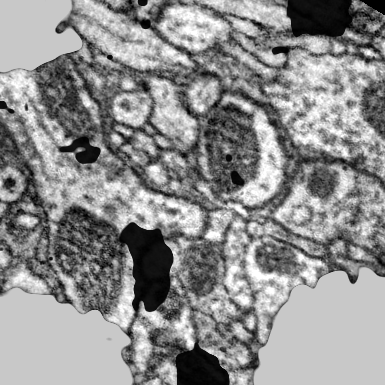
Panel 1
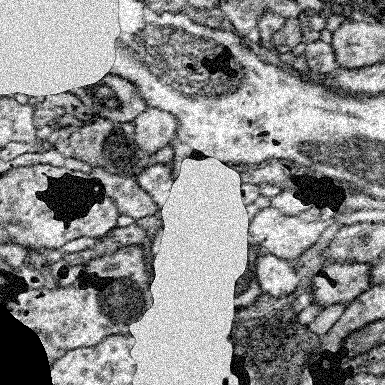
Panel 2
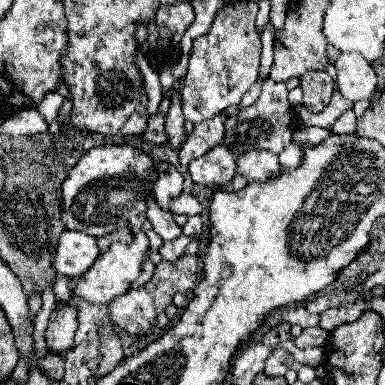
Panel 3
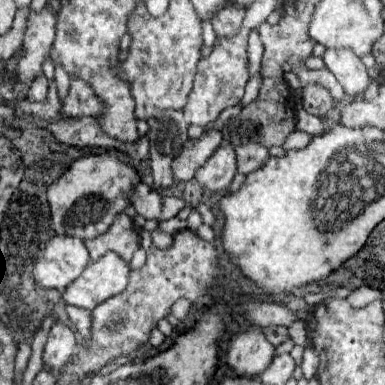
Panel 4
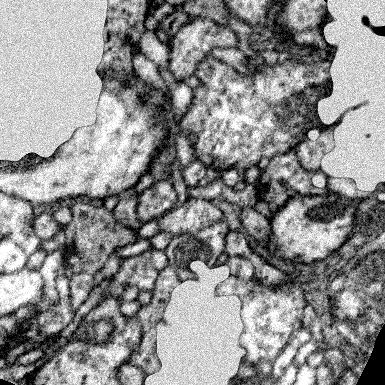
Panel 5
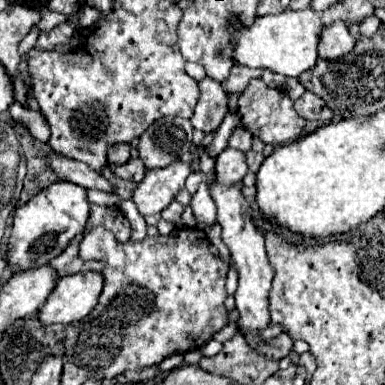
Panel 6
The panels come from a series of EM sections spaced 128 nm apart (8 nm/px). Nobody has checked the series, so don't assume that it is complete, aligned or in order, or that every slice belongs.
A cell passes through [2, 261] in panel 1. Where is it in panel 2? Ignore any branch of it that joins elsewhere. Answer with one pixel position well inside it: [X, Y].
[270, 22]

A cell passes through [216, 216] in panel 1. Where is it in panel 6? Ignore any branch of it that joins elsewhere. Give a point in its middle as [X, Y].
[232, 166]

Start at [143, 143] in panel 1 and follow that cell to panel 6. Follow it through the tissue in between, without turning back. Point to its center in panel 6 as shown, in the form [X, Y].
[76, 172]

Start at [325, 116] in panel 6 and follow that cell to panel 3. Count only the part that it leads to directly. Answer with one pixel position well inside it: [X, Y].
[317, 88]

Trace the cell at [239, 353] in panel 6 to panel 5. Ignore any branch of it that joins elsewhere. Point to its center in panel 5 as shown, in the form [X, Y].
[208, 4]

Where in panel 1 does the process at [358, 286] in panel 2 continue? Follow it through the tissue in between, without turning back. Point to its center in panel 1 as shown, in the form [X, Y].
[194, 28]

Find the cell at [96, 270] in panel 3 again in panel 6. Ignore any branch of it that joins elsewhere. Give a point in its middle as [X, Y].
[75, 296]

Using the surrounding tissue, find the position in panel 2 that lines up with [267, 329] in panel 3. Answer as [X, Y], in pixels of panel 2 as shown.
[298, 78]

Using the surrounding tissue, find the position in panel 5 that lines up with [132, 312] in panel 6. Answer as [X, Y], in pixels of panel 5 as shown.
[295, 107]

